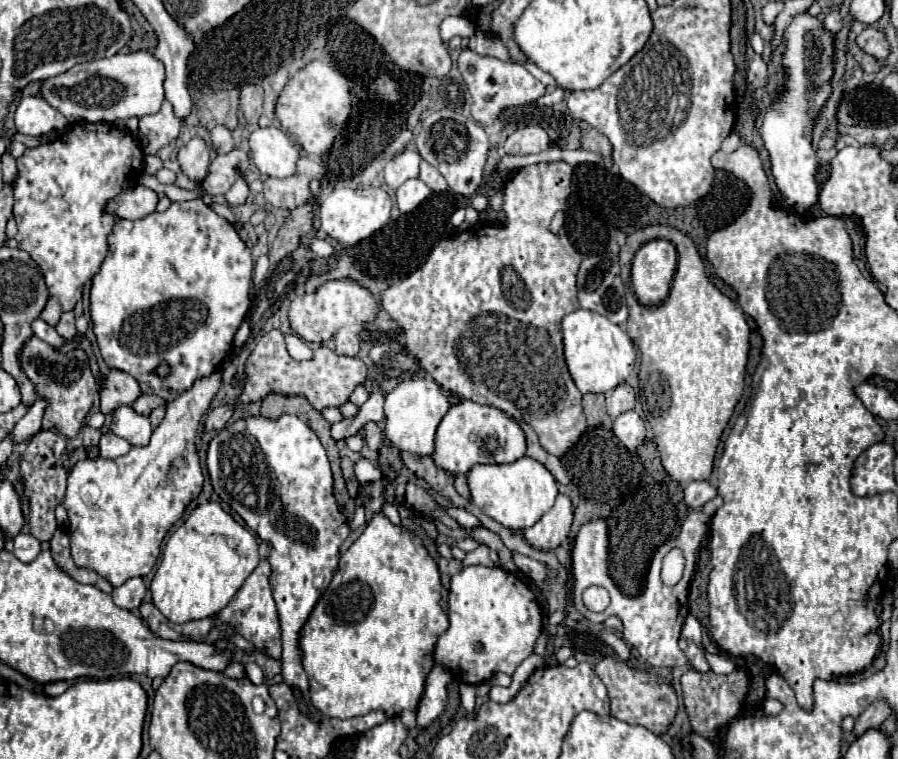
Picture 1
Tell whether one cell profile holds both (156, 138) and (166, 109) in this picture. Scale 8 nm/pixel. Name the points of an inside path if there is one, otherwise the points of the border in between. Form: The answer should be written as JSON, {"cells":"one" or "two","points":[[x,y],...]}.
{"cells":"one","points":[[161,138]]}

